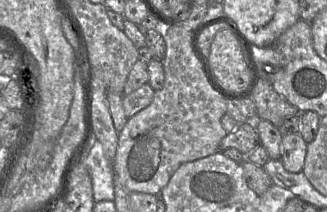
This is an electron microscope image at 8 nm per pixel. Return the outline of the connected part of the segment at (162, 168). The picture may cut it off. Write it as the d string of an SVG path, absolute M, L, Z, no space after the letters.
M179 25L163 28L165 55L161 61L164 85L155 91L147 107L128 118L118 134L113 170L130 193L159 196L181 164L218 152L219 143L227 134L221 124L226 113L226 100L213 88L193 53L190 31Z

